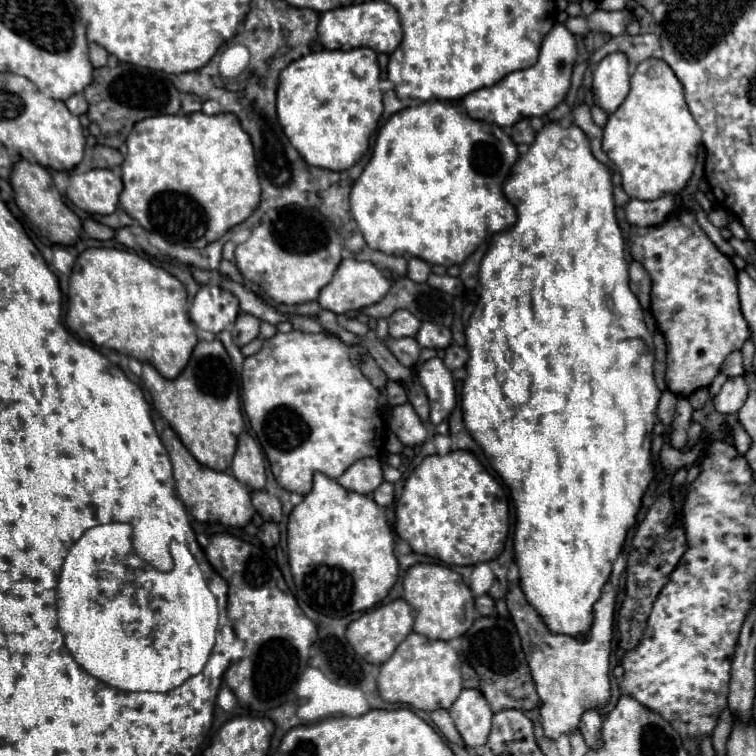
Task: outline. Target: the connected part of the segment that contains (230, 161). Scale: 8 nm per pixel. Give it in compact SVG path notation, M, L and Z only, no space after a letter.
M193 112L145 118L135 124L127 138L127 156L121 170L123 192L119 196L119 206L145 230L157 232L165 240L181 246L205 248L219 240L227 230L247 220L261 198L253 146L235 114L207 116L203 112Z

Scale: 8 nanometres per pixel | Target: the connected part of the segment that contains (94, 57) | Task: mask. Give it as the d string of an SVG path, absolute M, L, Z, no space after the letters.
M95 42L89 44L89 60L91 60L93 68L105 66L105 64L107 64L107 58L109 58L109 54L107 54L105 48L101 48L101 46L95 44Z

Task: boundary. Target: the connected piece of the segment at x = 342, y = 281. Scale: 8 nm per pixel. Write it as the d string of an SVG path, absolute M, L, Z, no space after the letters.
M343 258L339 268L335 270L331 282L325 288L321 288L317 302L323 310L331 310L335 314L347 314L347 312L355 312L365 306L377 304L389 292L389 286L391 286L391 282L373 264L359 262L353 258Z

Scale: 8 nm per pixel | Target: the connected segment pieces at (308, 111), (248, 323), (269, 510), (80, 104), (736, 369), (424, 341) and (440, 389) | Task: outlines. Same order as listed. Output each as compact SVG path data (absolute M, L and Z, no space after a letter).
M371 48L321 50L295 60L279 74L277 116L285 136L307 164L347 170L369 148L369 138L383 112L381 98L379 64Z
M241 312L241 314L237 316L237 320L235 320L235 324L233 324L233 332L231 332L231 334L233 334L233 342L235 342L237 346L249 344L249 342L255 340L257 334L259 334L259 318Z
M251 490L251 500L255 510L263 516L263 520L281 520L281 502L271 496L267 490Z
M73 94L71 98L67 98L67 100L65 100L65 104L67 104L69 112L73 112L75 116L81 116L81 114L85 114L85 112L87 112L87 102L85 102L83 94Z
M733 352L725 358L723 366L721 366L721 372L725 376L743 376L745 370L743 370L743 360L741 360L741 352Z
M423 322L415 338L421 348L447 348L451 344L451 330L433 322Z
M431 358L417 368L417 380L425 388L431 402L429 422L439 424L455 408L455 386L453 376L445 368L441 358Z

